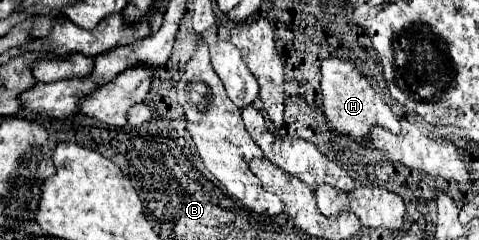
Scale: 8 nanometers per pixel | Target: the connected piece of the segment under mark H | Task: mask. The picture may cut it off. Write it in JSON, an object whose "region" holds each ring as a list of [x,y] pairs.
{"region":[[[331,57],[321,63],[321,93],[323,93],[323,113],[329,129],[337,135],[349,137],[353,143],[363,143],[371,127],[385,127],[391,133],[399,133],[399,117],[389,109],[383,97],[371,87],[369,79],[361,75],[361,71],[343,59]]]}

